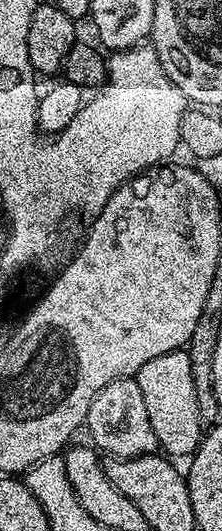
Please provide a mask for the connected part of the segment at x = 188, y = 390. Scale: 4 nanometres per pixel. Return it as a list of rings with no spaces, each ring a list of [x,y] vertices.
[[[186,349],[165,352],[165,356],[153,356],[149,364],[141,364],[134,379],[141,388],[145,412],[149,412],[149,424],[153,424],[153,436],[158,449],[175,460],[190,459],[203,439],[205,423],[199,414],[197,388]]]

